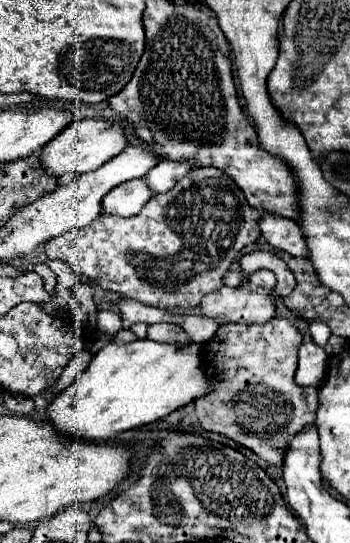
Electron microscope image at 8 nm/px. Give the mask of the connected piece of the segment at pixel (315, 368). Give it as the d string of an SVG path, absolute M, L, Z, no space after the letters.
M304 336L304 342L298 352L298 370L296 370L296 384L302 388L318 388L324 382L326 376L326 366L328 366L328 354L324 348L314 344L310 336Z

